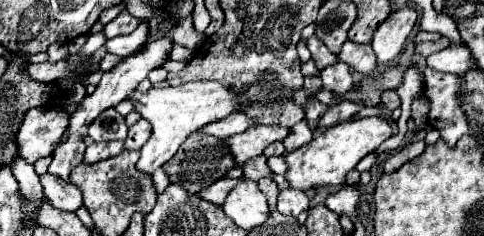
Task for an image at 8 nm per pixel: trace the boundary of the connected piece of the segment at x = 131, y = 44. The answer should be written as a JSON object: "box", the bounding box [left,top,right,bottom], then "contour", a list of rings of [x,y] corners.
{"box":[106,22,148,58],"contour":[[[140,22],[138,28],[132,32],[132,34],[126,34],[126,36],[116,36],[112,40],[106,40],[106,48],[108,52],[112,54],[118,54],[122,58],[128,58],[132,54],[138,54],[148,42],[148,30],[146,30],[146,24]]]}

